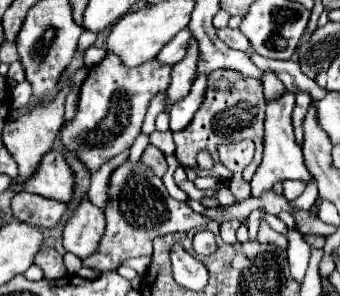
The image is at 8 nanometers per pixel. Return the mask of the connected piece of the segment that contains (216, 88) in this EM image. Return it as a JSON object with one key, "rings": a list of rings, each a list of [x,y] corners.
{"rings":[[[213,70],[207,76],[207,90],[197,110],[195,118],[183,132],[175,132],[175,158],[185,166],[185,162],[197,162],[197,154],[207,150],[213,158],[213,168],[207,172],[211,176],[226,179],[232,173],[219,162],[217,158],[217,144],[223,142],[223,134],[251,134],[255,146],[263,148],[263,84],[257,78],[249,78],[239,74],[237,70]]]}

